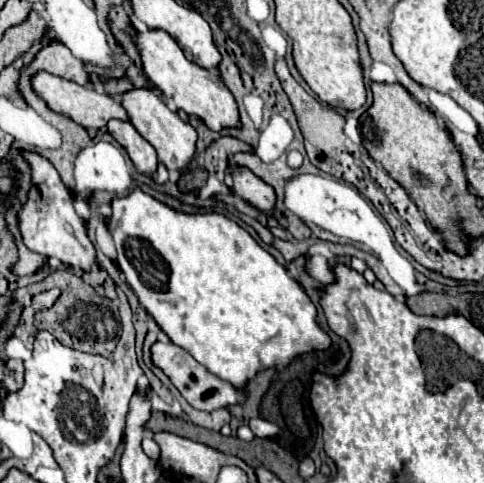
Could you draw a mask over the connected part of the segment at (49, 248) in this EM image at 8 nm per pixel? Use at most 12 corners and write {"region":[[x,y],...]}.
{"region":[[26,152],[34,188],[20,212],[32,252],[90,272],[94,244],[46,158]]}

